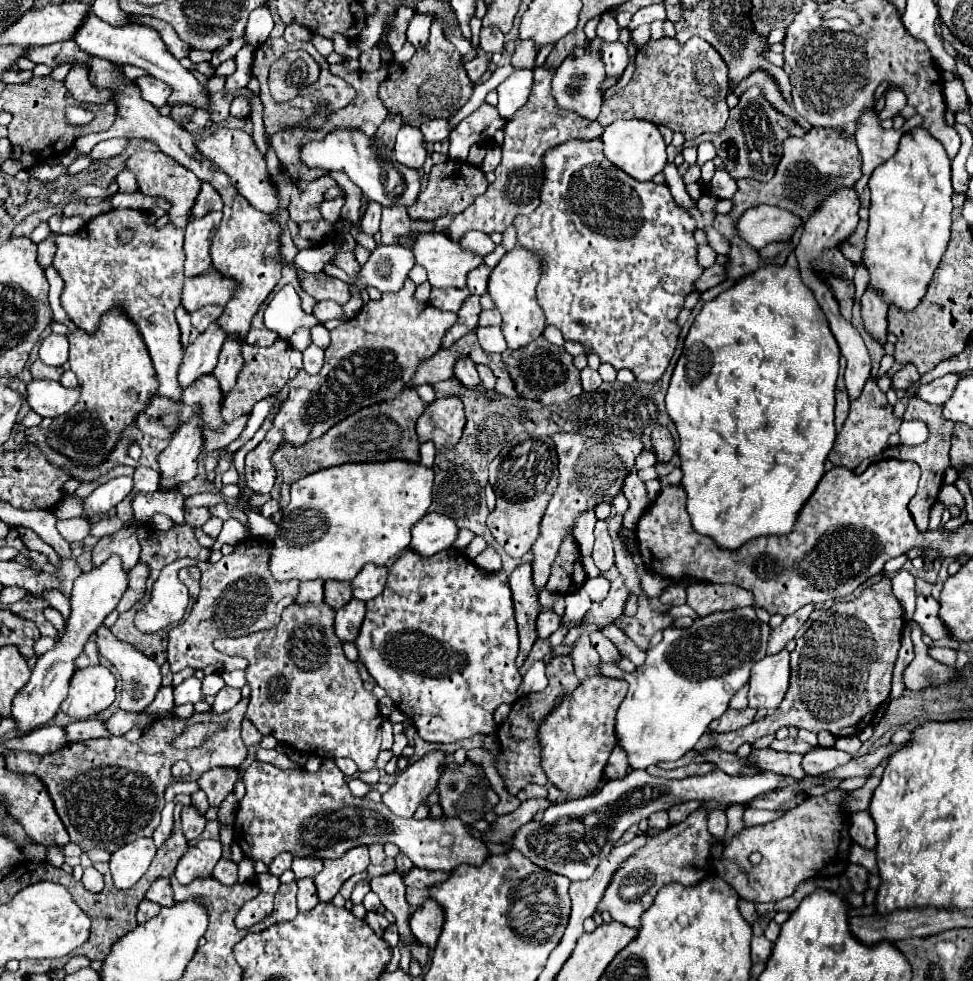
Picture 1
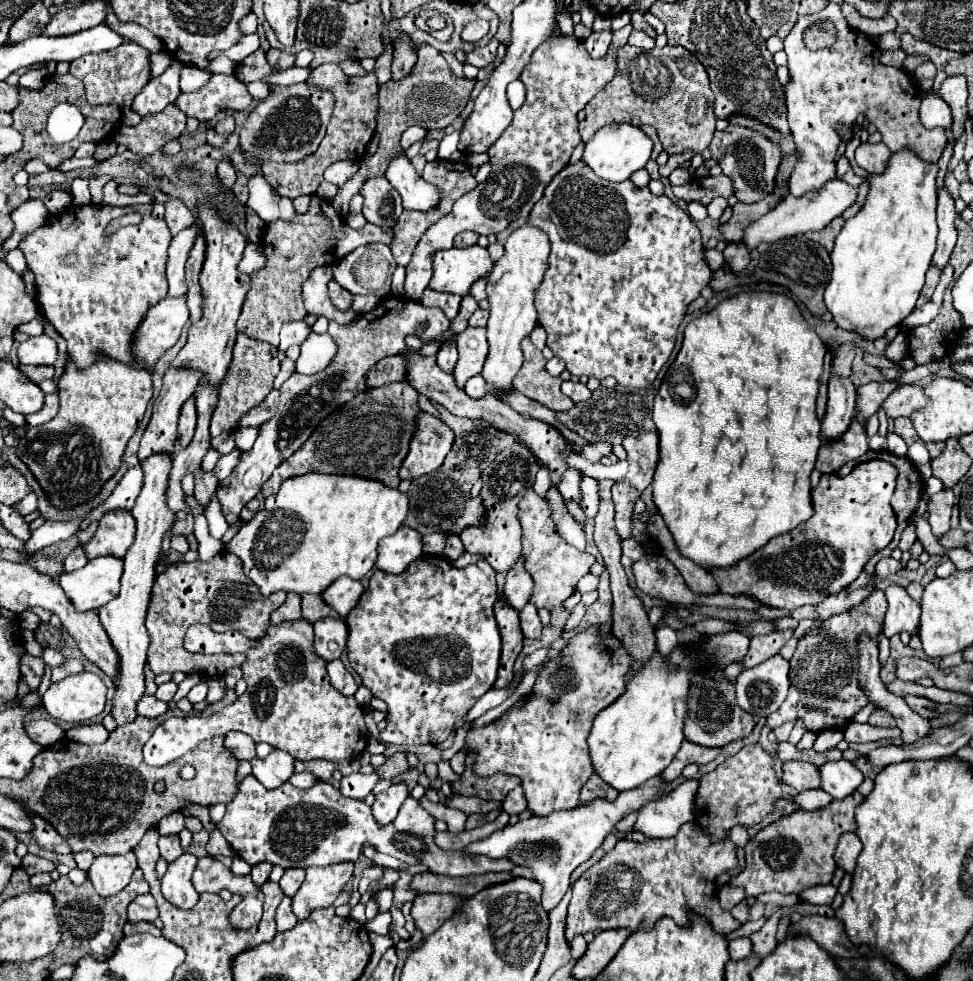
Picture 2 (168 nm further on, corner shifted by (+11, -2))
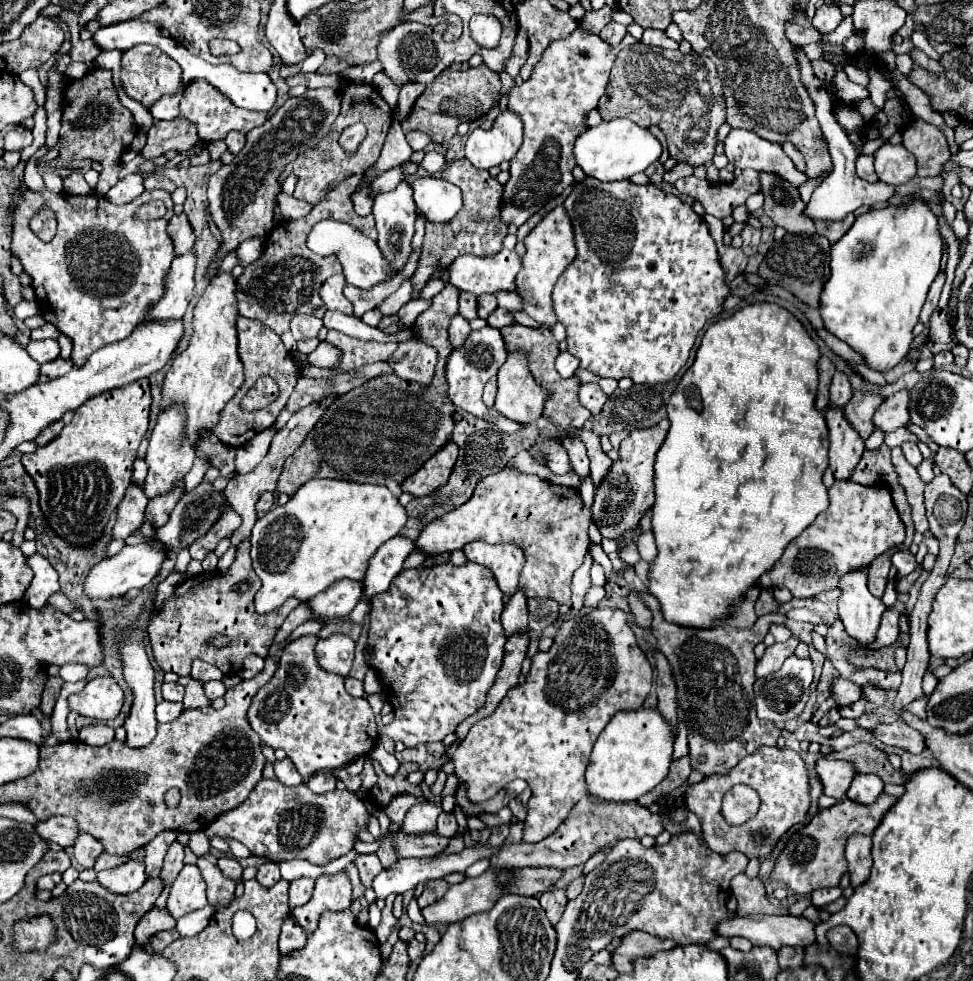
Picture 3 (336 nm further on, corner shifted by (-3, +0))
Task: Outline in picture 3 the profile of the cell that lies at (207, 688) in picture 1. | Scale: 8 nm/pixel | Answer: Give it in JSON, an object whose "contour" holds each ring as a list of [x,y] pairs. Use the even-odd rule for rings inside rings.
{"contour":[[[207,681],[207,683],[203,683],[203,689],[205,689],[205,695],[207,695],[211,701],[225,695],[225,685],[223,685],[221,681]]]}

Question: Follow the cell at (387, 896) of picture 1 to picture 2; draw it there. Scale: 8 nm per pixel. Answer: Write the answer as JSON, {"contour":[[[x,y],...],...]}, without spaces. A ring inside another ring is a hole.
{"contour":[[[367,867],[367,869],[363,869],[361,881],[359,881],[359,893],[365,893],[367,887],[369,887],[369,883],[375,881],[375,879],[379,879],[381,873],[383,873],[381,867]]]}

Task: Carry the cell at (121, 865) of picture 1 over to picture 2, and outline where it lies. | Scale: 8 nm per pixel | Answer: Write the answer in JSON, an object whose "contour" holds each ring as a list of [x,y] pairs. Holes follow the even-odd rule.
{"contour":[[[129,851],[125,855],[97,857],[89,867],[87,875],[93,883],[93,889],[99,895],[111,897],[129,885],[135,869],[137,869],[137,859],[135,859],[135,853]]]}

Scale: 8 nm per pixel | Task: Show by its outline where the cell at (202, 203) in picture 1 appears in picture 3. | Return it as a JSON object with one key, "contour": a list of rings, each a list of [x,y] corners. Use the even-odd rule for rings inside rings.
{"contour":[[[185,213],[175,215],[167,227],[171,231],[171,239],[175,243],[175,253],[183,255],[195,245],[195,231]]]}

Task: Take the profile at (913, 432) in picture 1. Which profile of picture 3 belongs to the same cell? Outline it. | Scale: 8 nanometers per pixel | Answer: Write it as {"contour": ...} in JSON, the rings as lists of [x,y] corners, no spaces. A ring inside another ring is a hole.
{"contour":[[[907,441],[907,443],[903,443],[903,445],[901,445],[901,449],[903,449],[903,453],[905,453],[905,459],[907,459],[913,467],[919,467],[919,465],[921,465],[923,455],[921,455],[921,451],[919,451],[917,443]]]}

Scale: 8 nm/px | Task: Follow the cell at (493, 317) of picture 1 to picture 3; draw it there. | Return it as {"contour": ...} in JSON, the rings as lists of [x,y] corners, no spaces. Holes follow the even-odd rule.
{"contour":[[[497,307],[497,309],[487,317],[487,323],[489,323],[491,327],[501,329],[501,327],[505,327],[505,325],[511,325],[511,323],[513,323],[513,317],[511,317],[511,313],[509,313],[507,309]]]}

